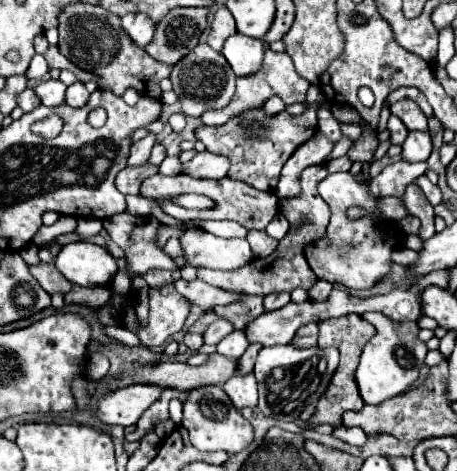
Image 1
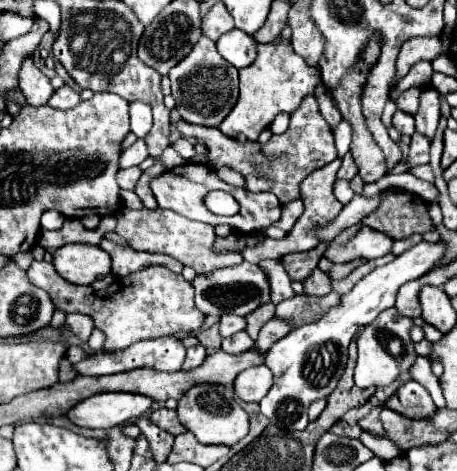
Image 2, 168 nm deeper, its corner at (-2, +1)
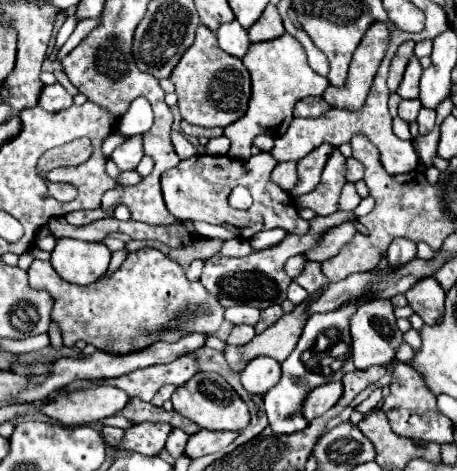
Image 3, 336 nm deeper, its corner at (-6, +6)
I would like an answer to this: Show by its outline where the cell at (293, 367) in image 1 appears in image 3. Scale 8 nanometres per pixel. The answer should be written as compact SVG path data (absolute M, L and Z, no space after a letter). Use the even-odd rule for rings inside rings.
M368 299L364 301L358 301L358 303L352 303L352 305L344 305L344 309L336 309L328 315L310 315L310 319L306 321L304 325L304 333L296 345L296 349L292 351L292 355L282 363L282 379L278 381L276 387L272 387L266 395L264 395L264 405L266 405L266 415L268 415L268 421L270 421L270 427L274 431L274 435L290 435L290 433L296 433L296 431L302 431L308 423L304 421L302 417L302 401L304 397L318 385L324 385L324 383L330 383L330 381L340 381L346 373L350 371L356 371L356 367L352 365L352 339L350 339L350 333L348 333L348 317L358 309L360 303L366 303Z

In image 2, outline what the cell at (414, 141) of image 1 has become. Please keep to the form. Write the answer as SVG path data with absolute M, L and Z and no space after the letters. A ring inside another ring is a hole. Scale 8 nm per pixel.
M432 84L422 88L420 110L416 112L414 118L416 118L416 132L432 140L438 128L438 120L440 120L440 94L432 88Z

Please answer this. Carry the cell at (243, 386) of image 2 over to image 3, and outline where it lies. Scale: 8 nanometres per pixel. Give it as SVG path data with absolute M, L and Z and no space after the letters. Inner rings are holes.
M256 357L240 373L240 381L248 393L264 395L280 381L280 363L272 357Z

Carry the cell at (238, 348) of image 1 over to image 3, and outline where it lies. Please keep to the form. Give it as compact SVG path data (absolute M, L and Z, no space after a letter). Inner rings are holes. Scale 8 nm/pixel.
M236 325L232 329L232 333L230 333L230 337L226 339L226 343L228 345L244 345L244 343L252 341L254 335L256 335L254 327L250 327L250 325Z

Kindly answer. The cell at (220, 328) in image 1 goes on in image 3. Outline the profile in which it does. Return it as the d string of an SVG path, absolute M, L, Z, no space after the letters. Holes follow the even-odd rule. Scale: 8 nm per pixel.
M238 305L238 307L228 307L226 309L226 319L234 325L240 323L248 323L248 325L256 325L260 319L260 311L256 307L250 305Z

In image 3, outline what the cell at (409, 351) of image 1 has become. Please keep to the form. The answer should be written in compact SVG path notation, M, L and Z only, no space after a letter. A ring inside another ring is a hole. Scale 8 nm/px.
M372 301L366 305L360 305L358 311L350 317L350 335L352 335L352 355L354 355L354 365L356 369L368 369L372 365L388 365L396 349L400 347L402 333L396 327L396 317L392 313L392 303L390 301Z

